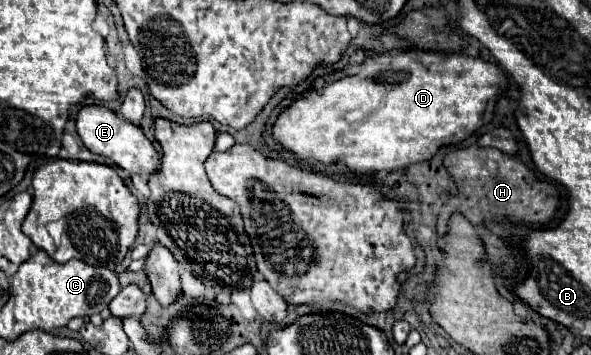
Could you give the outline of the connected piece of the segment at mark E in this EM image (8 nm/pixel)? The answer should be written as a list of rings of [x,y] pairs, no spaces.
[[[100,104],[82,106],[76,116],[76,130],[90,152],[110,158],[114,164],[122,166],[128,172],[152,174],[160,168],[160,154],[154,148],[154,144],[144,136],[142,128],[134,126],[132,122],[124,122],[124,118],[120,118],[116,112],[112,112],[106,106]]]

